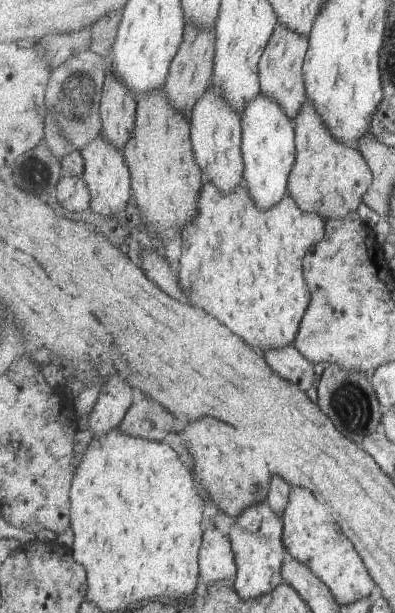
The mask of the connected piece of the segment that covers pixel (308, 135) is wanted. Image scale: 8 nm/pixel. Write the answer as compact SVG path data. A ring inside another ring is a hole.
M305 101L295 118L297 160L290 176L289 193L309 213L319 213L325 220L344 219L357 211L374 176L358 145L340 141L324 123L313 101Z

